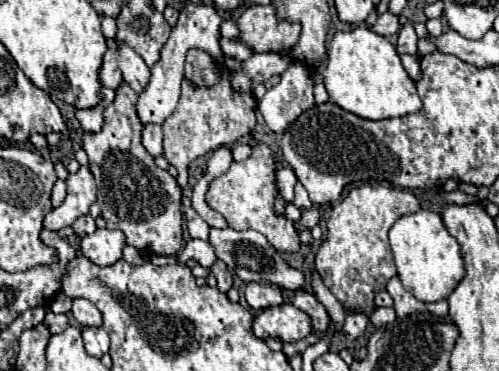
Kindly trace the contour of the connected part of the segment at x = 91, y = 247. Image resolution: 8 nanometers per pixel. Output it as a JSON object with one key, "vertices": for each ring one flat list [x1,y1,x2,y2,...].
{"vertices":[[97,228,93,234,81,238,81,252,97,266,115,264,121,258,121,250,125,246,125,236,119,230]]}

